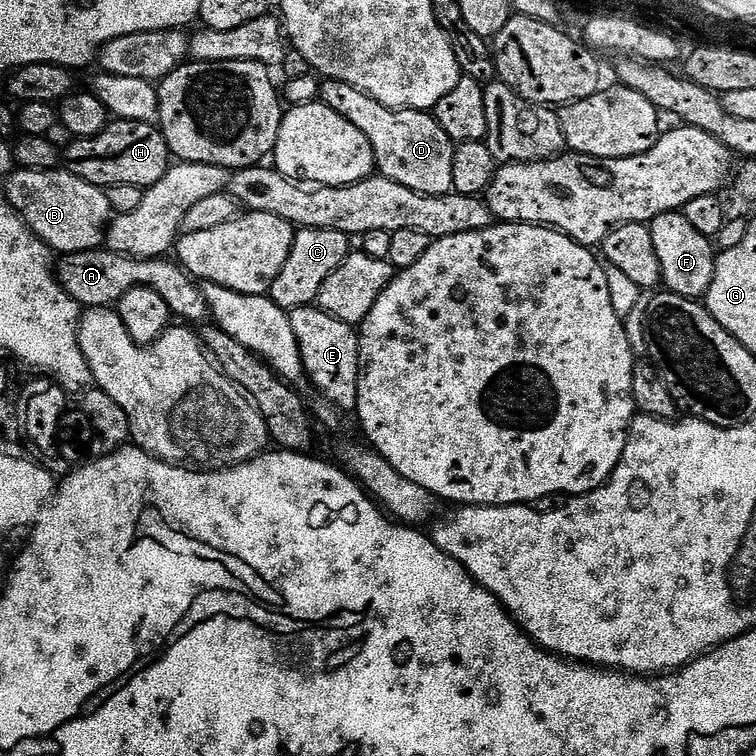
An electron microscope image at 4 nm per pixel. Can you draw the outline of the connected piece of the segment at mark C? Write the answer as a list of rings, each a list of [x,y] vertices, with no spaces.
[[[302,228],[296,232],[296,237],[290,250],[290,258],[286,258],[286,266],[274,278],[272,301],[285,310],[307,308],[316,304],[318,294],[322,290],[322,282],[342,266],[350,251],[350,237],[338,230],[318,230],[317,228]]]

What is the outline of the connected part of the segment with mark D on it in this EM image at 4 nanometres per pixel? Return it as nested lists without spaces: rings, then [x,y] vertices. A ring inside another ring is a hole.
[[[325,79],[321,83],[319,99],[323,104],[340,114],[342,118],[352,122],[358,130],[362,130],[362,134],[366,134],[366,138],[376,155],[376,167],[379,175],[425,197],[443,198],[452,192],[454,154],[457,145],[448,137],[446,130],[442,130],[435,115],[428,112],[405,112],[395,108],[387,108],[374,98],[370,98],[365,92],[360,92],[357,88],[337,80]]]

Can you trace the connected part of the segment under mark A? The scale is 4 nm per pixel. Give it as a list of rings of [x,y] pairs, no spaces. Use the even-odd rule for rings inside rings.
[[[97,250],[94,252],[69,252],[63,257],[64,260],[58,264],[58,279],[62,287],[69,292],[77,304],[85,309],[90,308],[106,308],[109,306],[119,305],[122,294],[126,294],[135,288],[152,288],[158,294],[162,294],[162,298],[166,302],[166,306],[172,312],[173,317],[179,318],[181,321],[192,322],[188,320],[200,320],[203,316],[209,315],[208,303],[204,301],[204,293],[201,285],[197,283],[193,277],[189,276],[179,263],[173,262],[168,258],[157,258],[154,260],[138,260],[131,256],[121,256],[119,252],[111,250]]]

